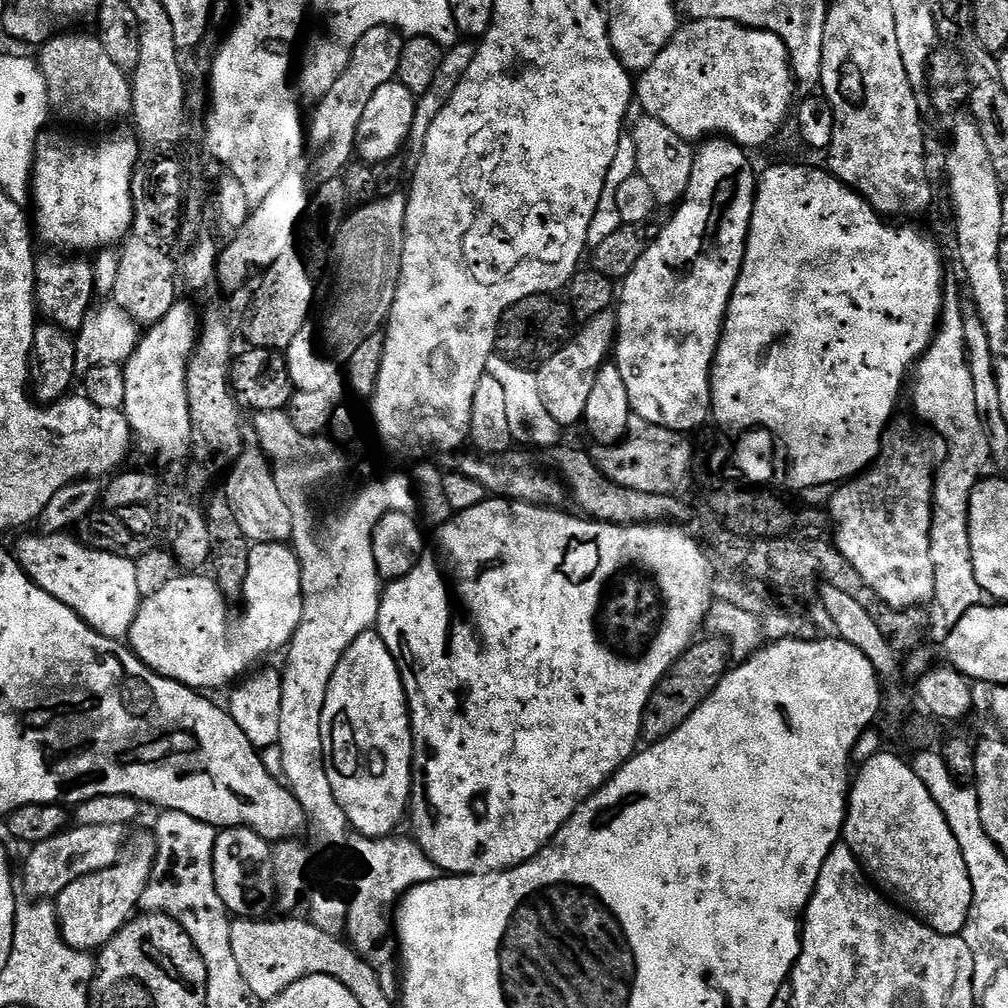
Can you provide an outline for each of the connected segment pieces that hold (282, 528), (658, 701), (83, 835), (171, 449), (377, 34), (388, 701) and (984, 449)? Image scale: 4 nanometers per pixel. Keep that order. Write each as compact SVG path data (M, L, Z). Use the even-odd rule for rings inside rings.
M249 447L241 452L229 472L231 474L226 482L224 498L230 502L230 508L249 543L289 543L295 535L296 517L283 489L277 486L276 476L268 457L257 447Z
M719 638L707 639L697 639L691 648L687 648L652 691L640 727L645 745L656 744L674 734L674 730L678 730L678 726L682 726L682 722L686 722L686 718L690 718L690 714L694 714L694 710L706 702L708 695L723 682L724 675L730 671L728 644Z
M125 826L69 827L52 839L31 845L28 861L24 864L24 888L36 902L48 902L62 894L70 882L95 872L101 872L120 863L120 843L126 834Z
M178 300L161 322L151 325L141 337L134 354L123 365L126 402L122 409L132 435L156 456L180 460L192 450L190 402L186 395L189 359L196 347L200 320L193 310Z
M374 26L374 30L366 30L354 46L350 62L346 70L330 86L330 90L316 105L316 113L311 113L310 125L306 130L306 140L316 151L312 160L312 168L316 171L317 181L337 179L349 164L353 163L356 151L356 135L358 122L362 122L362 114L370 98L380 87L393 83L398 74L398 62L402 62L402 50L405 37L394 28Z
M369 630L358 634L354 642L342 654L334 674L330 678L330 686L326 690L326 702L322 706L322 746L324 747L324 765L326 766L326 778L330 778L330 790L334 790L334 798L338 798L338 806L346 814L348 823L353 833L360 833L370 839L391 837L400 823L405 823L412 803L412 717L408 714L408 695L404 692L404 683L400 677L398 666L382 638L375 630Z
M952 278L944 281L944 310L940 313L940 326L932 338L932 344L920 357L914 368L916 390L912 394L912 404L916 412L948 443L948 457L935 469L936 485L932 491L932 529L930 530L930 562L934 562L934 604L944 611L948 622L955 622L965 616L972 608L985 603L985 592L978 584L974 572L974 558L971 557L970 526L968 511L971 494L985 475L984 467L990 464L986 430L982 430L982 418L978 418L978 405L974 403L974 378L968 365L966 350L966 329L962 327L962 306L965 301L960 297L960 288Z

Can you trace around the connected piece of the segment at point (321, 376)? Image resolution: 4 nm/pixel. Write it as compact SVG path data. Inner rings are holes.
M384 194L372 204L367 204L365 208L356 208L345 219L338 241L338 255L335 257L336 268L340 271L340 292L329 298L324 313L320 317L317 315L311 326L300 331L298 338L294 338L294 342L290 342L286 350L288 373L296 392L322 390L322 386L327 386L329 382L337 379L341 375L342 366L347 365L354 350L358 350L358 346L362 346L366 338L377 335L387 325L388 315L394 306L396 291L400 285L407 205L407 195Z

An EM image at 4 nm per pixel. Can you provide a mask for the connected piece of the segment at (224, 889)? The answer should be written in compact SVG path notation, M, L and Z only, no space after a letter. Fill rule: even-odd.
M226 828L217 835L214 846L214 882L222 902L236 918L264 918L276 903L274 848L254 830Z

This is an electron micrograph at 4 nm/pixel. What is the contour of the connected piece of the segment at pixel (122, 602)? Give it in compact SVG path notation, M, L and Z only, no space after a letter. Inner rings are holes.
M72 534L39 535L26 537L14 548L24 573L46 590L46 594L58 598L58 602L66 602L66 606L80 615L99 636L123 641L132 628L142 599L135 563L87 548Z

